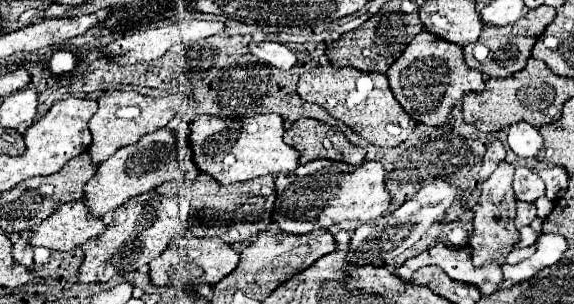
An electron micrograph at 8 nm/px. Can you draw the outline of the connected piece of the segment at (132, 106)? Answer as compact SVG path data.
M113 91L109 95L99 97L99 109L89 121L89 131L93 135L93 143L89 147L89 153L93 157L93 163L99 165L105 159L109 159L117 149L137 143L145 133L153 133L161 127L167 127L167 123L175 117L179 109L179 97L167 95L167 97L145 97L137 91Z

